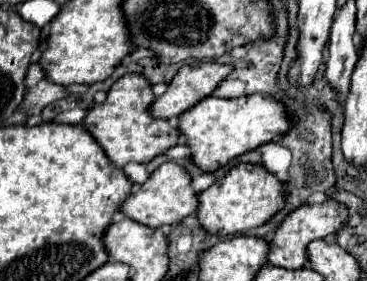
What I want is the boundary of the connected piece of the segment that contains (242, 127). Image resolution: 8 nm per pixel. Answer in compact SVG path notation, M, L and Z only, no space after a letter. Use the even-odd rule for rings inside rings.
M244 95L238 99L206 97L178 117L178 131L190 149L190 159L200 171L216 171L230 159L278 139L290 127L284 107L270 95Z

